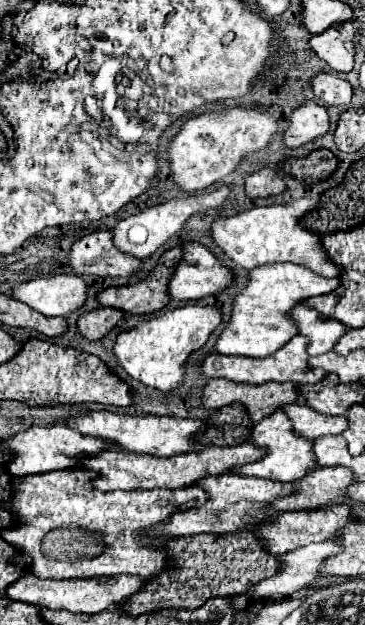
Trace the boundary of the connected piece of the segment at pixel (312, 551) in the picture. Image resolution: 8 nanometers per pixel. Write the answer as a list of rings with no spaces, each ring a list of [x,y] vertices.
[[[325,542],[309,544],[297,552],[289,552],[289,556],[279,556],[281,572],[257,584],[251,594],[257,598],[287,598],[301,588],[315,586],[315,582],[323,576],[321,568],[325,560],[337,554],[341,554],[341,546],[337,542]]]

